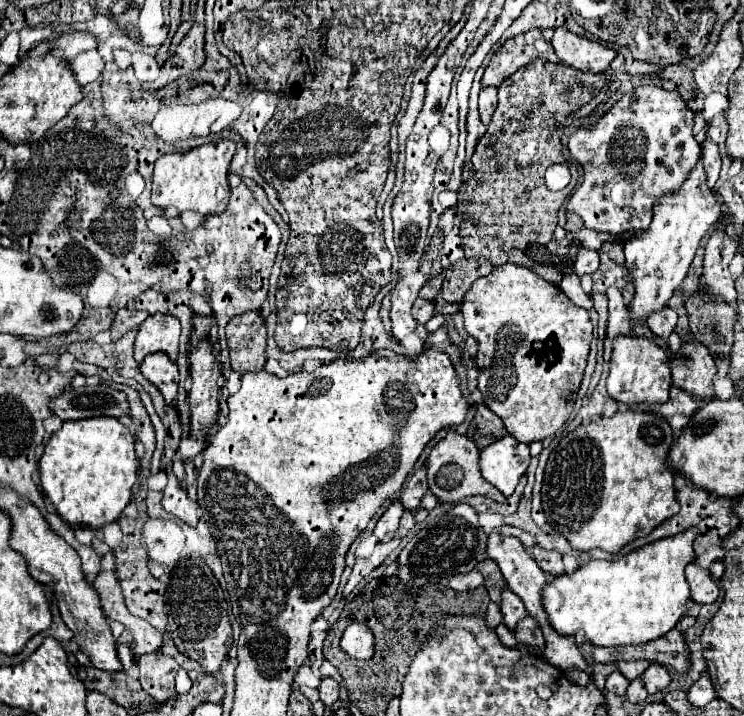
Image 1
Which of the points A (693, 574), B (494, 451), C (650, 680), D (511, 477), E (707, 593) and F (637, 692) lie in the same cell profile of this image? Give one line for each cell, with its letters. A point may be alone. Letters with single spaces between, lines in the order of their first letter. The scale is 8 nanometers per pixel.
A E
B D
C
F

